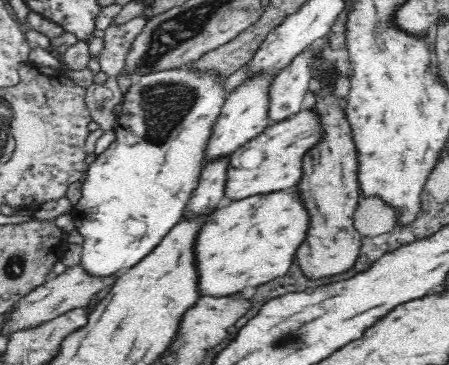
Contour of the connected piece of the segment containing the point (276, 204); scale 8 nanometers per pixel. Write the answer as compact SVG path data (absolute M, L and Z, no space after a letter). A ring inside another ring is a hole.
M295 189L242 198L236 202L224 203L224 206L226 208L220 208L208 216L208 220L199 226L194 239L194 266L198 274L200 296L222 298L234 295L244 288L251 292L258 286L286 274L293 263L292 254L304 240L308 230L309 216Z

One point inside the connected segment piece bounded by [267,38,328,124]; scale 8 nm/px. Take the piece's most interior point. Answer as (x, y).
(286, 93)

